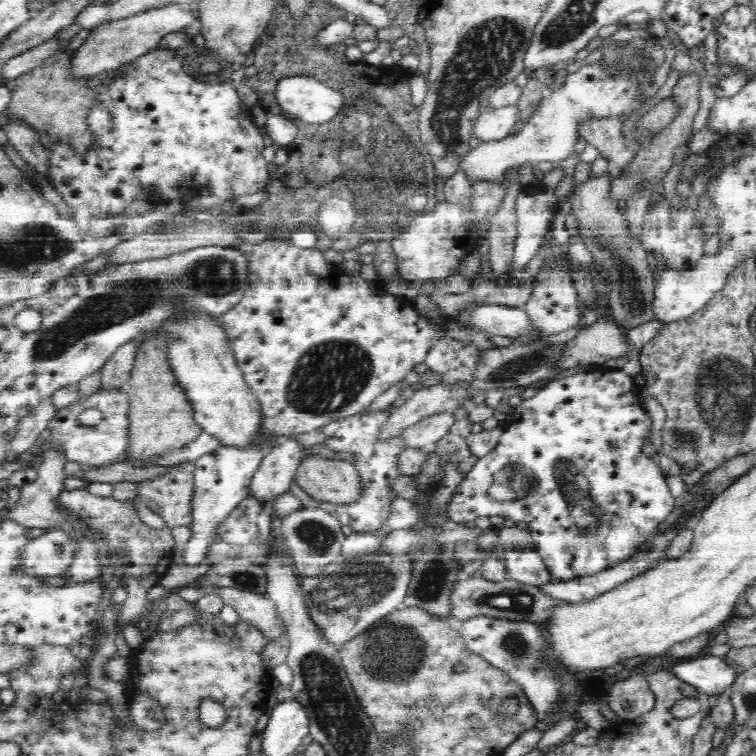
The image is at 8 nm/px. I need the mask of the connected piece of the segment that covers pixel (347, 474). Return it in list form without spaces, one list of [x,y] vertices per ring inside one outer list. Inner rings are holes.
[[[306,455],[296,468],[294,481],[312,498],[319,502],[330,502],[334,505],[350,505],[356,502],[366,488],[368,483],[364,482],[360,471],[342,459],[328,459],[322,455]]]

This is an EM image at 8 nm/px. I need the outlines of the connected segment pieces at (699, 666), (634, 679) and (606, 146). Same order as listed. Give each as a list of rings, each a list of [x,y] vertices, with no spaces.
[[[709,654],[698,659],[673,663],[666,669],[708,696],[720,696],[728,692],[737,678],[734,665],[730,665],[726,657]]]
[[[632,675],[622,682],[616,682],[610,690],[608,697],[609,707],[615,712],[618,718],[624,721],[632,721],[640,714],[644,714],[655,707],[655,695],[650,691],[647,678],[642,675]]]
[[[606,118],[586,119],[580,124],[580,137],[588,144],[596,147],[599,154],[608,161],[608,169],[613,174],[614,179],[621,175],[624,167],[632,162],[636,150],[628,148],[622,136],[622,122],[624,119]]]

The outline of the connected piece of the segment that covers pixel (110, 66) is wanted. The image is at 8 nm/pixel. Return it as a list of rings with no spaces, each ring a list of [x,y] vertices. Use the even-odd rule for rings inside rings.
[[[170,3],[166,6],[154,7],[149,11],[142,11],[140,14],[130,15],[128,18],[102,23],[91,31],[76,51],[70,52],[72,70],[77,76],[89,79],[123,67],[124,64],[134,62],[136,58],[156,49],[166,34],[184,31],[195,20],[196,14],[188,7]]]

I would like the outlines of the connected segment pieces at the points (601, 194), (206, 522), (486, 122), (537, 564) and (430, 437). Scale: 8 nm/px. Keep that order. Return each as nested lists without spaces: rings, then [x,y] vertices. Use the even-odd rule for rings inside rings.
[[[602,174],[600,178],[590,177],[590,180],[584,181],[584,184],[573,190],[571,192],[572,196],[568,197],[570,198],[570,204],[572,204],[571,214],[578,218],[578,228],[582,230],[582,234],[578,234],[578,236],[584,240],[584,244],[586,244],[586,248],[593,256],[594,262],[601,266],[600,270],[605,273],[609,281],[607,298],[610,314],[612,314],[610,320],[618,322],[618,324],[629,330],[644,324],[644,322],[655,320],[651,312],[651,301],[654,294],[656,272],[654,267],[650,265],[649,254],[646,254],[641,243],[636,244],[636,239],[632,240],[629,231],[629,221],[620,212],[617,200],[613,200],[610,196],[610,184],[612,184],[612,180],[610,180],[608,174]]]
[[[218,446],[216,450],[203,454],[195,463],[194,492],[192,500],[193,522],[188,526],[192,536],[184,544],[184,564],[187,566],[205,565],[209,547],[215,542],[217,526],[249,496],[249,484],[255,475],[262,457],[269,448],[236,449],[230,446]]]
[[[516,105],[504,106],[500,109],[491,109],[480,114],[473,126],[473,138],[483,142],[492,142],[510,135],[512,128],[519,117]]]
[[[534,549],[505,550],[505,568],[509,578],[522,584],[536,586],[553,581],[543,559]]]
[[[450,412],[424,417],[420,422],[405,428],[401,434],[401,440],[407,448],[434,446],[435,442],[450,432],[450,427],[454,422],[454,415]]]

